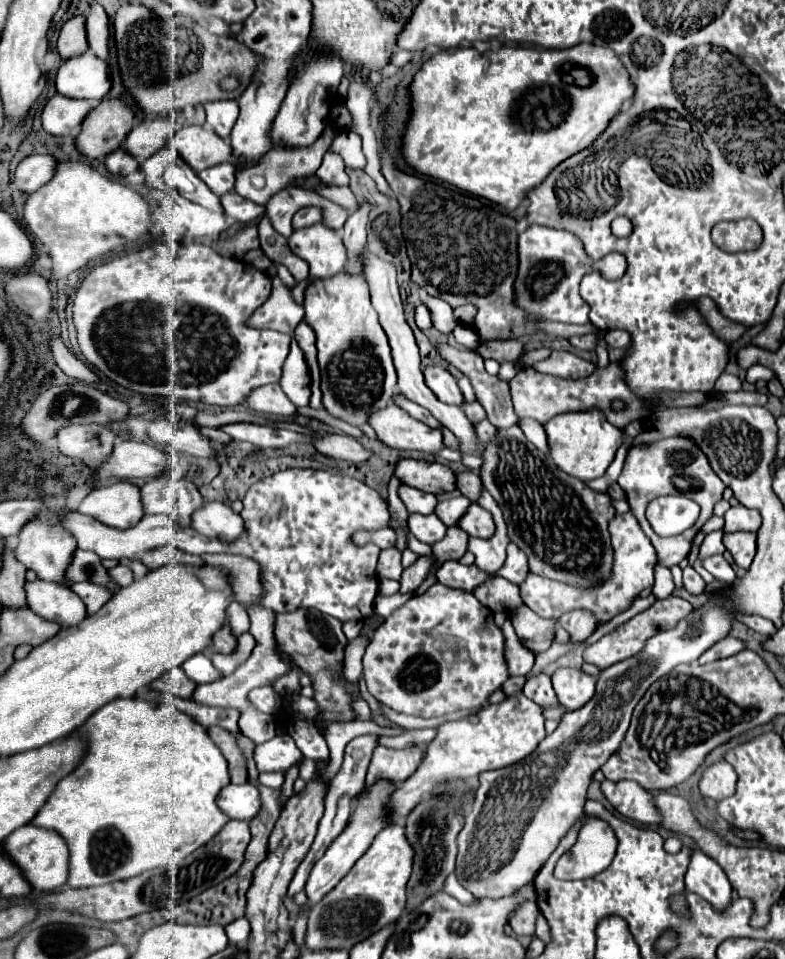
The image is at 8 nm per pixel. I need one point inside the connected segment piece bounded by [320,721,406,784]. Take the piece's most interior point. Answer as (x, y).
(337, 735)

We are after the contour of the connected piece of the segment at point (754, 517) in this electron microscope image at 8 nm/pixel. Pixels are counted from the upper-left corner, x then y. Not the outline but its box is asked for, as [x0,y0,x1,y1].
[724,505,762,531]

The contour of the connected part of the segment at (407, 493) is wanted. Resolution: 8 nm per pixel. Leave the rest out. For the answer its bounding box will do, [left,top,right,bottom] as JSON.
[398,485,436,515]

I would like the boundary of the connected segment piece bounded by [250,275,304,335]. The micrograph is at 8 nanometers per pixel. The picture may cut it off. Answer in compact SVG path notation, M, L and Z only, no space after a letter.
M272 277L272 295L268 301L254 311L250 317L250 325L256 329L274 329L274 331L286 331L292 335L294 325L298 325L304 317L302 305L298 305L292 299L292 287L282 285L280 277Z

